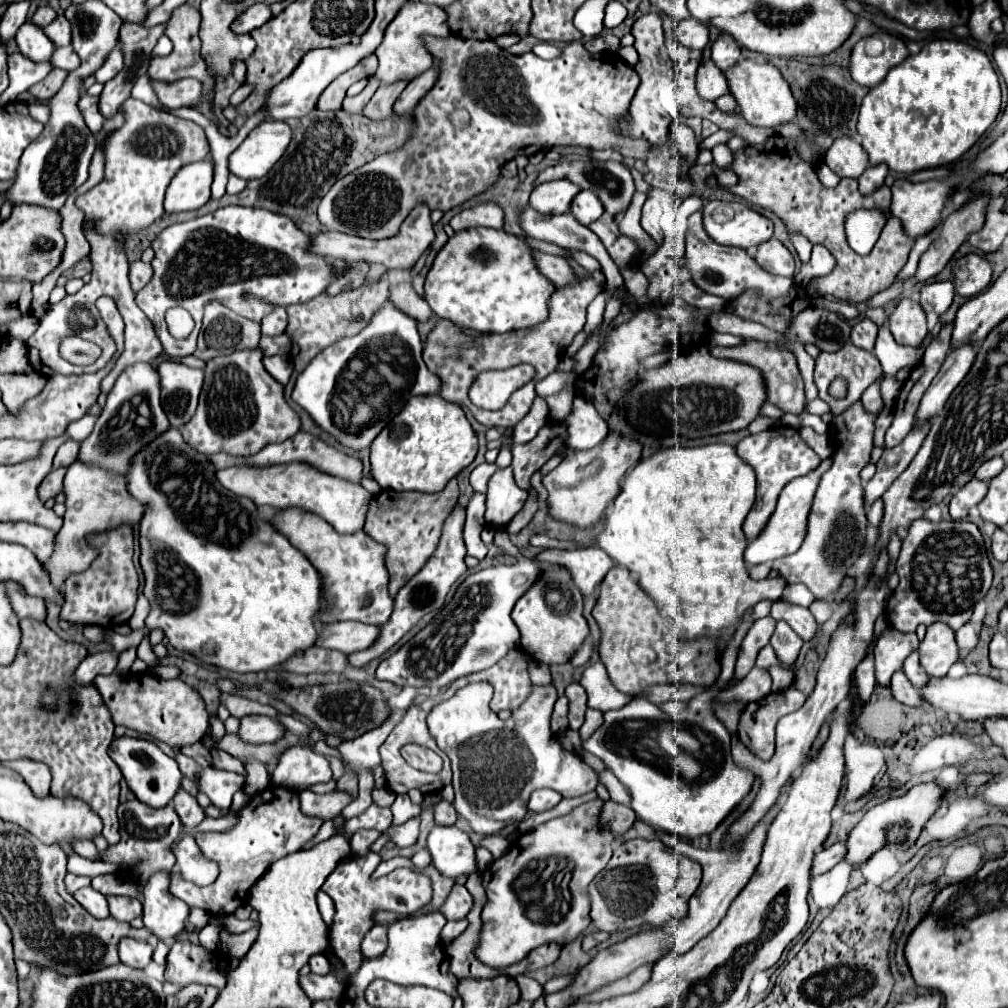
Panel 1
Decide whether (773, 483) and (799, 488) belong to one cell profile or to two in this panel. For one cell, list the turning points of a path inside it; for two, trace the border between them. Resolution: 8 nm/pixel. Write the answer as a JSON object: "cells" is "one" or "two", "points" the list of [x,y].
{"cells":"two","points":[[758,536],[766,527],[772,513],[776,510],[778,497],[782,489],[790,481],[806,476],[810,471],[817,469],[823,460]]}

